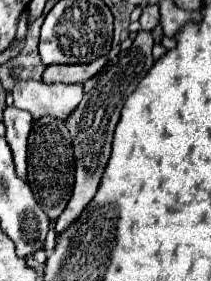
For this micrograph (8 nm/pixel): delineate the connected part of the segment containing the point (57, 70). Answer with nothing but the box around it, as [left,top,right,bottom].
[43,56,109,84]

